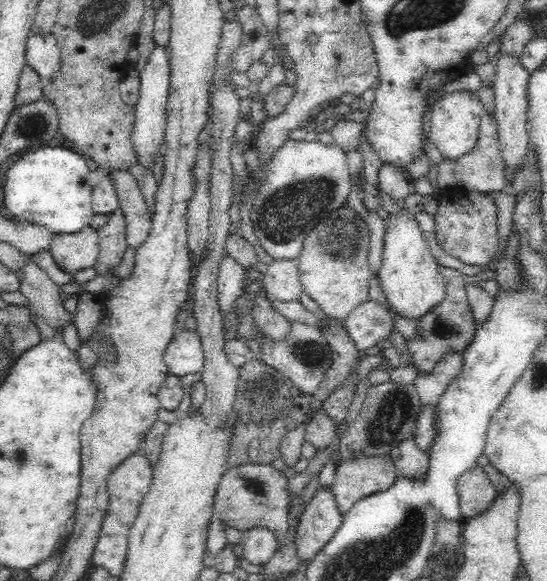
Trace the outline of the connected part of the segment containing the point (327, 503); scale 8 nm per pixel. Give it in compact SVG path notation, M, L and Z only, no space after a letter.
M322 489L315 494L305 508L294 534L298 558L306 564L320 552L320 549L340 528L343 514L338 510L331 489Z

